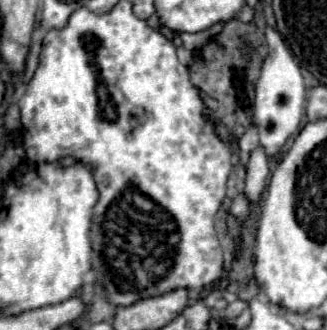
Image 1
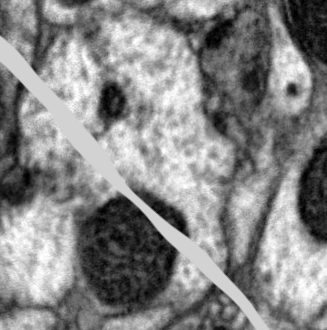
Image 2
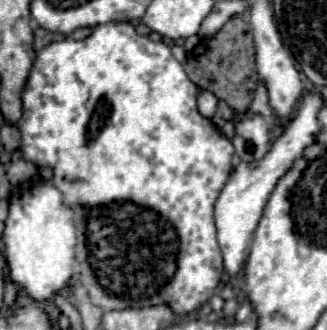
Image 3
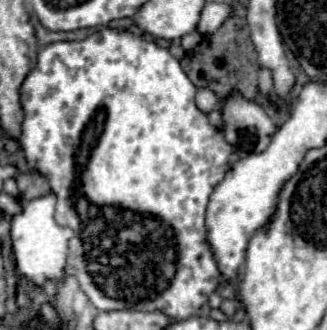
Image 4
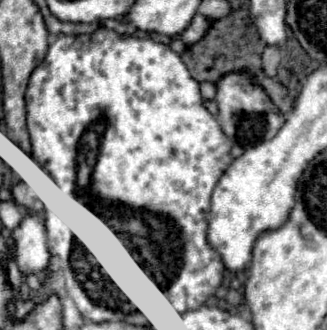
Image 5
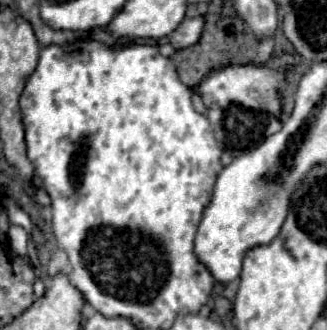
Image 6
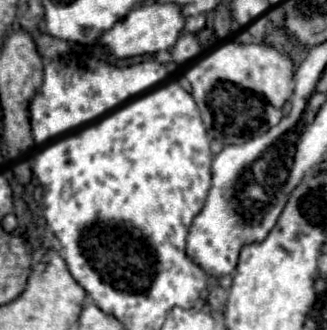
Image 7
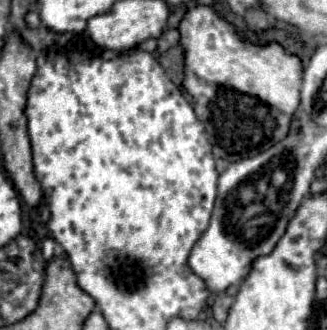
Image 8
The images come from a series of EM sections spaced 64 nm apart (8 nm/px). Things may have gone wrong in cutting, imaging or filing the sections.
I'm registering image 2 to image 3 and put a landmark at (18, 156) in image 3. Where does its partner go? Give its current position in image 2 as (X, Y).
(9, 164)

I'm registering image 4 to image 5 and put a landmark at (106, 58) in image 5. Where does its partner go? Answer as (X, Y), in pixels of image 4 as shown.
(100, 63)

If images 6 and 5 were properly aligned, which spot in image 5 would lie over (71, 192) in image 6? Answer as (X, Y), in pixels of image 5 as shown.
(79, 184)

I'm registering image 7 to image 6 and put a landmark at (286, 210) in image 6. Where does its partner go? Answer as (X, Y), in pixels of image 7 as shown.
(281, 201)

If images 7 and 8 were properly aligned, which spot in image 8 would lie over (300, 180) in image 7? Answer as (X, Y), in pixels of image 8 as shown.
(304, 188)

